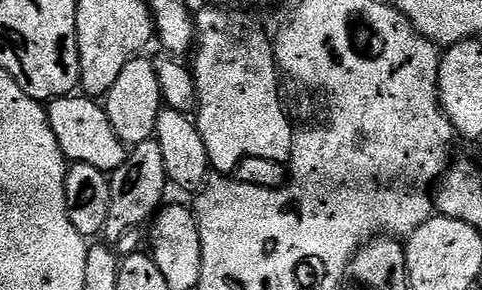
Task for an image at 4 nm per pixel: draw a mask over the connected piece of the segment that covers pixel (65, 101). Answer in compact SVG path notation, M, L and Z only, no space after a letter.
M91 96L55 98L46 107L47 119L53 128L53 136L57 136L57 144L68 163L93 164L93 168L110 172L125 164L129 147L120 140L119 133L111 127L106 109L95 102L98 101Z

